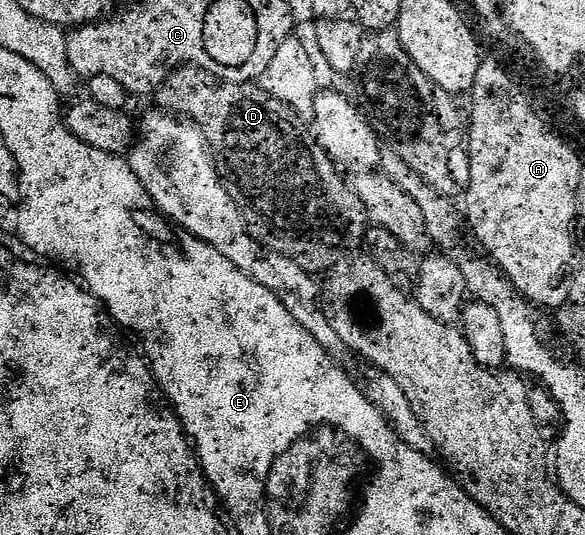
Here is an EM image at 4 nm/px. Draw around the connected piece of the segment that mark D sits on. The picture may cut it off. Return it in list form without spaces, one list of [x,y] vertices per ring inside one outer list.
[[[180,66],[173,72],[176,73],[161,88],[159,85],[155,89],[154,97],[156,96],[157,102],[160,103],[157,105],[161,109],[176,113],[177,116],[187,116],[192,123],[198,125],[203,130],[204,136],[208,139],[208,146],[212,150],[212,159],[216,161],[220,175],[228,186],[230,198],[234,198],[234,202],[242,214],[243,224],[246,226],[247,232],[258,242],[265,244],[270,250],[274,250],[278,254],[282,254],[286,258],[298,262],[298,266],[302,266],[307,272],[320,274],[320,271],[323,273],[325,270],[335,269],[341,263],[339,260],[363,238],[364,227],[369,227],[370,221],[366,210],[362,206],[362,202],[358,198],[358,194],[354,194],[351,183],[347,179],[340,180],[339,174],[336,173],[337,165],[334,163],[332,157],[316,143],[309,125],[301,119],[301,116],[290,105],[267,93],[264,88],[260,87],[259,83],[235,84],[229,80],[219,80],[218,77],[210,74],[204,68],[197,68],[195,66]]]

